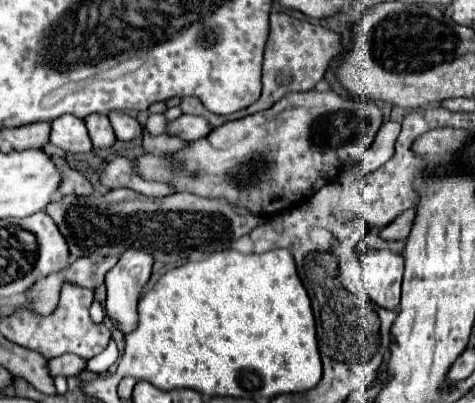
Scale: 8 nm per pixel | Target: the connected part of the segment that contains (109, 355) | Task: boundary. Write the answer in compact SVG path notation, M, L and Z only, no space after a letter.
M110 340L108 348L106 348L104 352L100 352L98 356L94 356L94 358L86 364L86 370L96 372L96 374L106 372L106 370L116 362L116 358L118 358L118 348L116 348L116 342L114 342L114 340Z

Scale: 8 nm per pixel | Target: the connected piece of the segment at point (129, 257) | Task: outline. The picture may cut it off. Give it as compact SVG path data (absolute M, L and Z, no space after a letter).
M126 250L124 254L120 254L116 266L112 270L108 270L106 274L106 288L108 288L108 298L106 298L106 314L110 316L110 320L116 320L118 328L128 334L136 328L138 324L138 300L140 300L140 292L146 286L150 274L152 274L152 256L144 250Z

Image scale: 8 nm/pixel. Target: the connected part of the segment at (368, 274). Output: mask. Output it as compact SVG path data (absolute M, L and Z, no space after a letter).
M366 250L360 258L366 294L382 308L398 308L404 258L388 250Z

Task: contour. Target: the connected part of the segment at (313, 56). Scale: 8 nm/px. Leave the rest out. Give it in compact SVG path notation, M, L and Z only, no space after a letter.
M276 12L276 14L270 14L270 36L268 36L268 42L266 42L266 50L264 50L264 64L262 64L262 96L256 104L252 104L250 108L246 110L238 110L234 112L232 116L216 116L212 114L210 110L206 110L206 106L198 100L198 98L182 98L182 112L184 114L198 114L198 116L204 116L208 122L212 122L212 126L222 126L224 122L228 120L238 120L238 118L244 118L248 114L256 114L256 112L262 112L262 110L268 110L272 104L276 104L282 96L286 96L288 92L294 92L294 90L312 90L314 84L318 80L324 78L326 74L326 68L330 66L332 58L338 54L340 50L340 38L338 34L322 28L322 26L316 26L316 24L310 24L306 20L298 20L298 18L292 18L284 12Z

